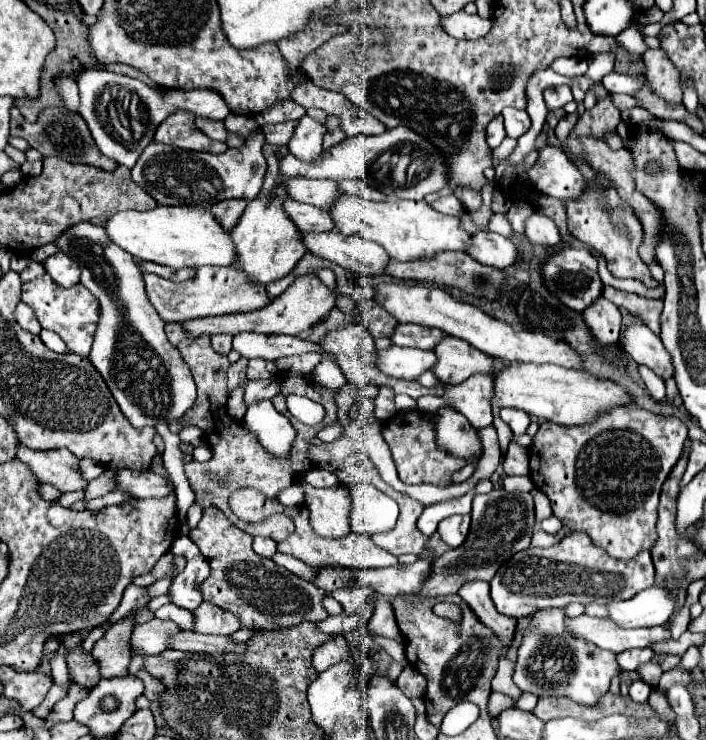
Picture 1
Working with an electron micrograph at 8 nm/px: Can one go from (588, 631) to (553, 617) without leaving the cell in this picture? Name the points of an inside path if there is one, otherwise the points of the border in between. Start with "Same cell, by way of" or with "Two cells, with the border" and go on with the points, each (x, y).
Two cells, with the border (565, 617), (564, 624), (566, 630), (571, 632), (572, 636), (584, 640), (584, 642), (595, 644), (598, 648), (615, 652), (617, 655)

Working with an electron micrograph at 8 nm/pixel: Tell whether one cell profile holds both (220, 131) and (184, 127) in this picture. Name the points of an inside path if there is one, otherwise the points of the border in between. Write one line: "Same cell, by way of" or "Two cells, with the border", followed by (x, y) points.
Two cells, with the border (197, 117), (195, 118), (195, 124), (206, 136), (214, 140), (225, 141)

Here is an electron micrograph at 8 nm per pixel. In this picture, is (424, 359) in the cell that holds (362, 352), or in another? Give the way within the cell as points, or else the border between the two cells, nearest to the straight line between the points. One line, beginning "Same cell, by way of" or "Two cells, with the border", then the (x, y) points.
Two cells, with the border (377, 350), (374, 354), (373, 363), (376, 363), (378, 370), (381, 370), (388, 376), (392, 376), (392, 378), (415, 381)

